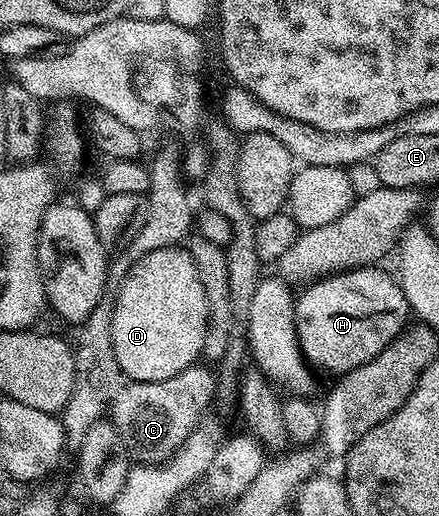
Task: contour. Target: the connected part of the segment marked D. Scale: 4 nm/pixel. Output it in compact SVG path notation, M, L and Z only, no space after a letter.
M186 248L149 251L125 275L113 302L113 351L124 378L132 381L160 381L169 379L200 360L207 326L205 287L197 275L197 267Z

